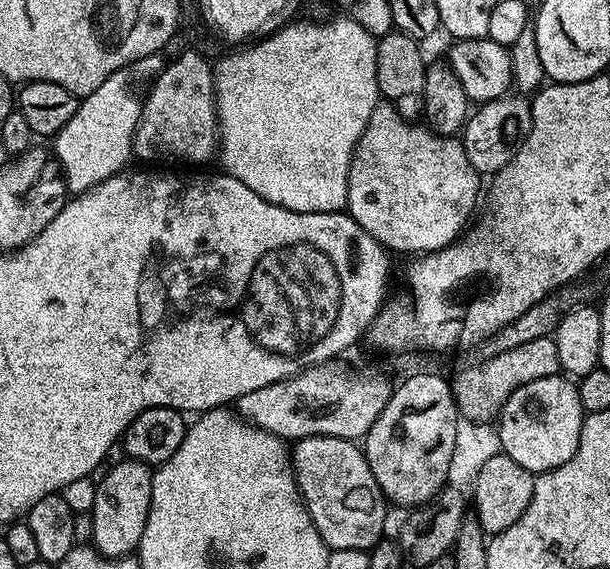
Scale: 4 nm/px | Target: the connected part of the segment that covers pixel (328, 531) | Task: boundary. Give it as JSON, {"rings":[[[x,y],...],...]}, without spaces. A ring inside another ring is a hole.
{"rings":[[[312,435],[306,439],[298,439],[292,444],[291,458],[293,470],[297,476],[297,485],[301,489],[301,498],[305,501],[305,508],[311,513],[311,521],[315,521],[315,529],[319,529],[319,537],[323,537],[330,551],[335,549],[370,551],[373,546],[381,542],[386,534],[387,500],[379,489],[379,481],[375,481],[375,473],[371,473],[371,465],[367,461],[364,450],[354,440]]]}

